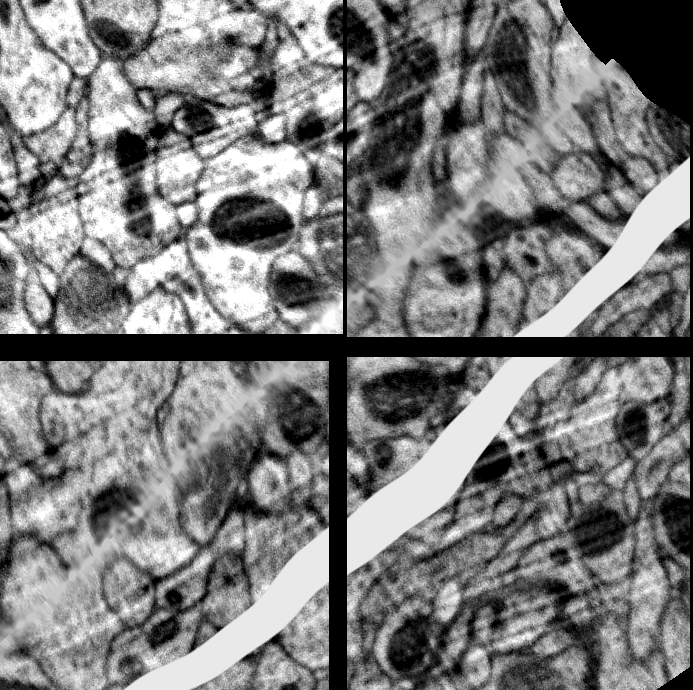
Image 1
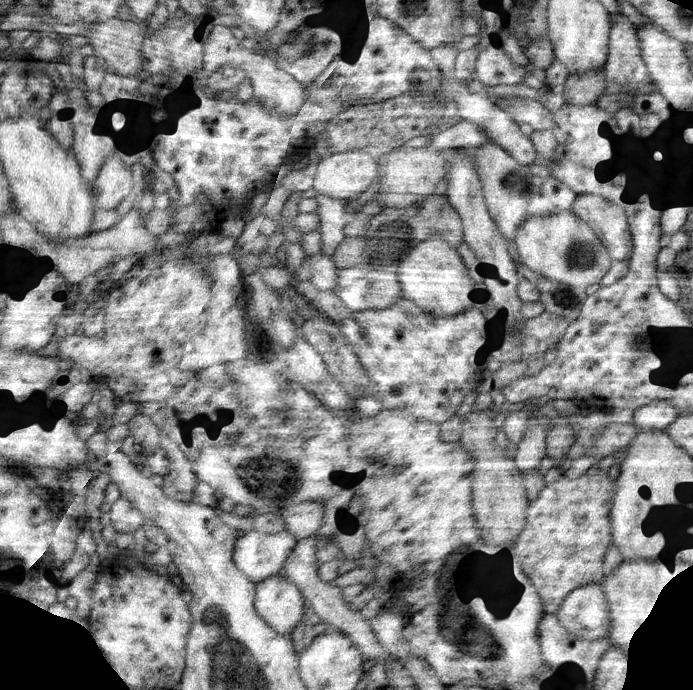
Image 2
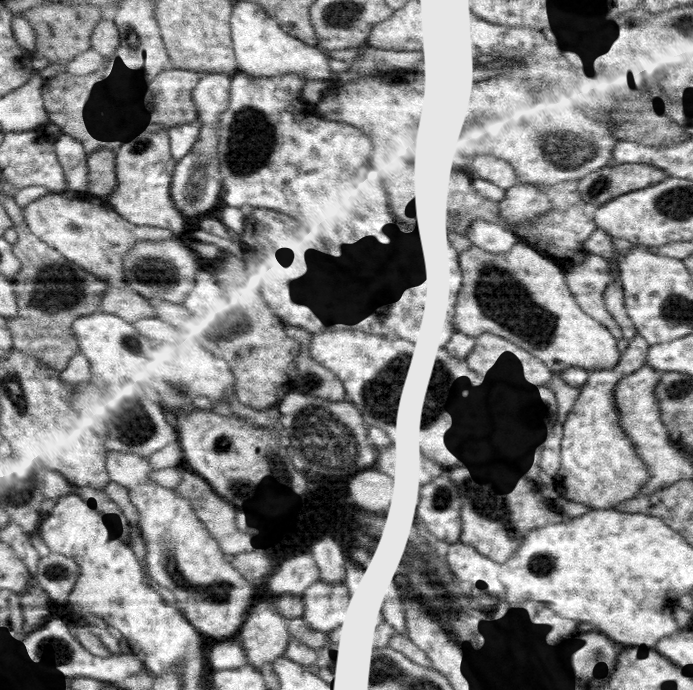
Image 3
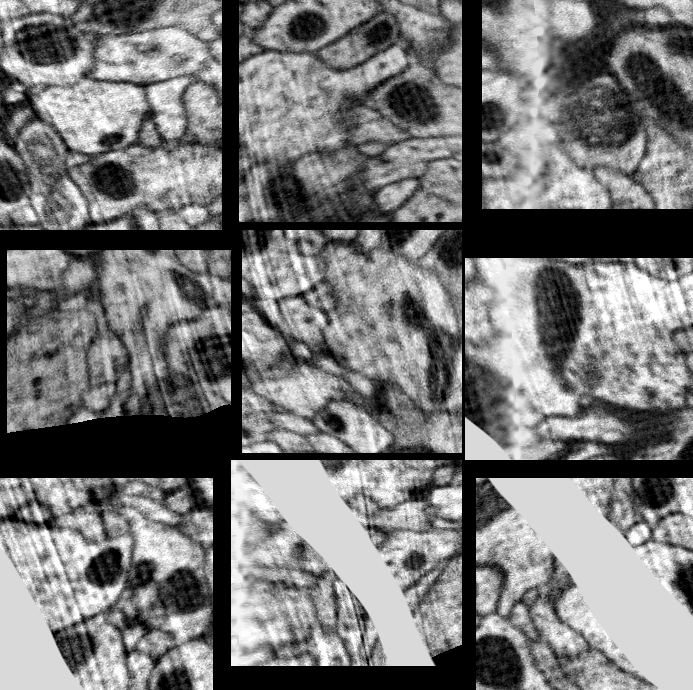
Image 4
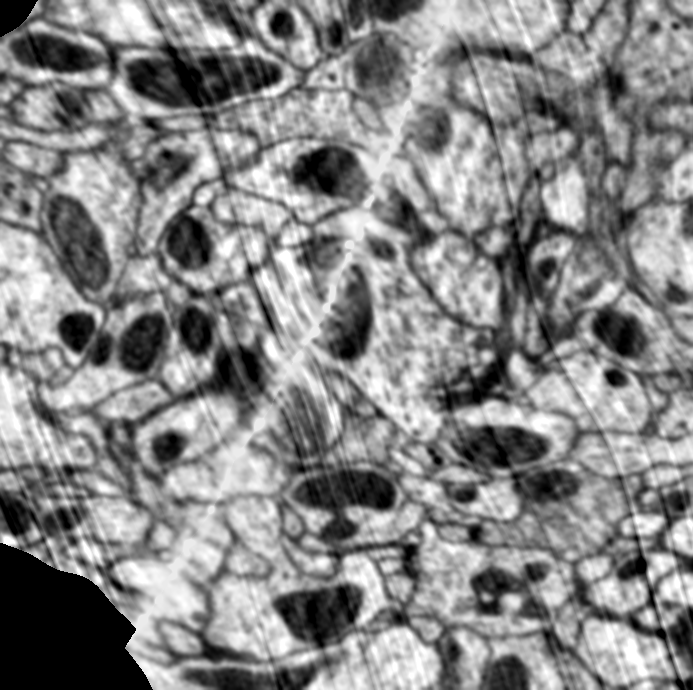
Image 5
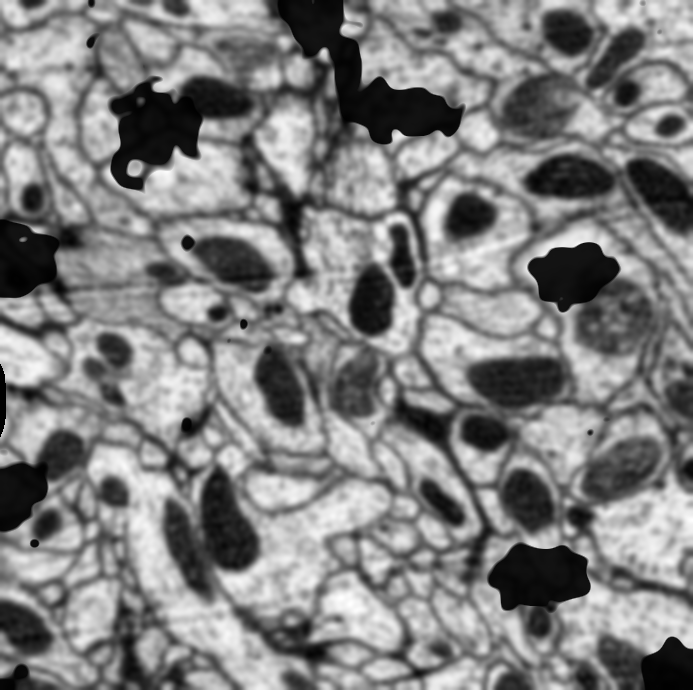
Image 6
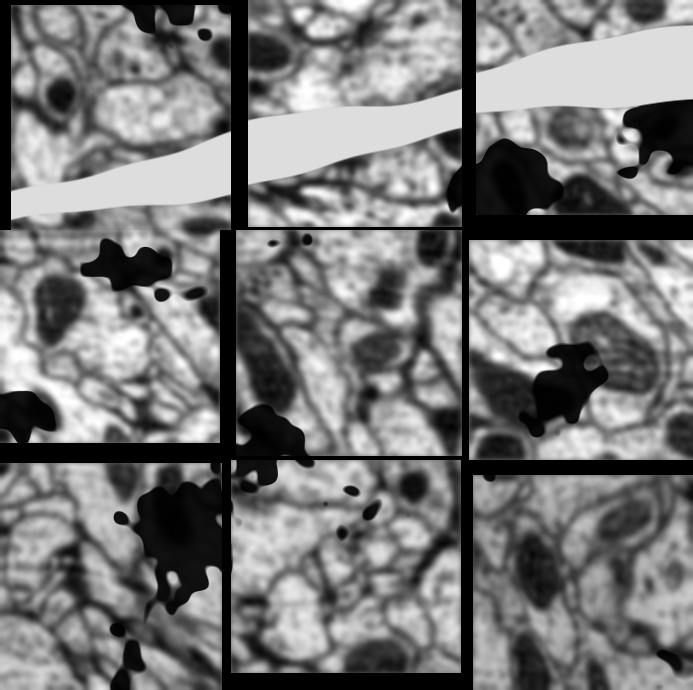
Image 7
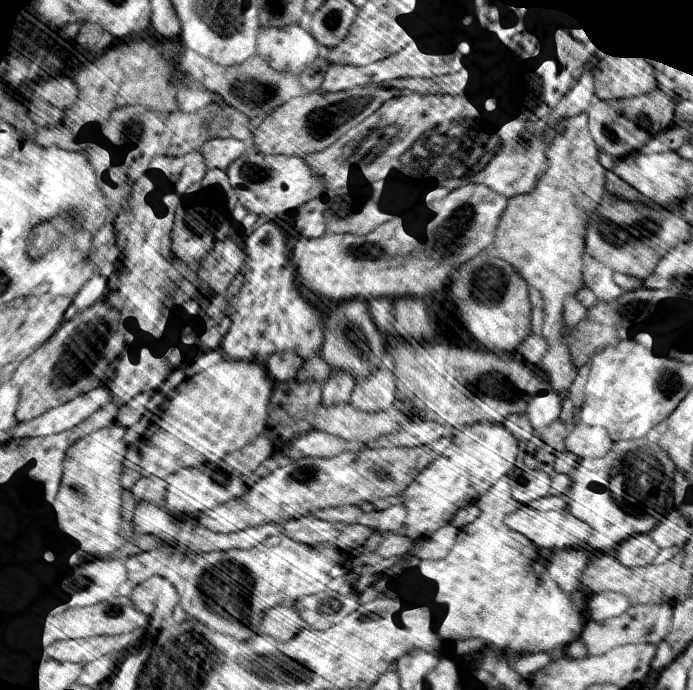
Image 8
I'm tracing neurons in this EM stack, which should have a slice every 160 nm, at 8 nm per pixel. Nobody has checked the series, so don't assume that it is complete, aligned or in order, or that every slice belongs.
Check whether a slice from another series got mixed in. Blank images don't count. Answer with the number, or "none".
2

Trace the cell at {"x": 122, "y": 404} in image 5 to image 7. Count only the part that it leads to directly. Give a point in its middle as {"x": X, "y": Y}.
{"x": 491, "y": 539}

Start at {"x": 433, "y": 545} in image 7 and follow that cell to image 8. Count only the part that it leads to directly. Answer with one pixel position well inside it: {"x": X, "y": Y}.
{"x": 546, "y": 407}

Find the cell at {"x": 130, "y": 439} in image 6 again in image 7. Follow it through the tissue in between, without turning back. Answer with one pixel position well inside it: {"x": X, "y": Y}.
{"x": 66, "y": 366}

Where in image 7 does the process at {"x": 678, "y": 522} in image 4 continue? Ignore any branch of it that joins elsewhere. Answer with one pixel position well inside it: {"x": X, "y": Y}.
{"x": 523, "y": 324}

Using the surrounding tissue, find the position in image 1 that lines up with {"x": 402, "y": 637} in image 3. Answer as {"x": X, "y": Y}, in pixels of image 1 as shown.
{"x": 474, "y": 92}

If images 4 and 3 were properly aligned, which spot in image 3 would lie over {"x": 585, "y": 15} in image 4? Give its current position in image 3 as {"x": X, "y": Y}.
{"x": 312, "y": 530}

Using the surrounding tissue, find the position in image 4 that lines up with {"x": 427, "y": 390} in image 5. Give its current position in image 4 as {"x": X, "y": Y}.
{"x": 663, "y": 327}

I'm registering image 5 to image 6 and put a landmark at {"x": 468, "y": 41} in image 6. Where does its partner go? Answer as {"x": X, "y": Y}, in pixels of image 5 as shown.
{"x": 460, "y": 80}

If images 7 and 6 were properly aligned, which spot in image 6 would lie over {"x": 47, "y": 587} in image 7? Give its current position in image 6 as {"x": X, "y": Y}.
{"x": 119, "y": 648}

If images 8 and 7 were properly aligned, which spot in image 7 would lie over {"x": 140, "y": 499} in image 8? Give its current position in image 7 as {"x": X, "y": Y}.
{"x": 142, "y": 214}

